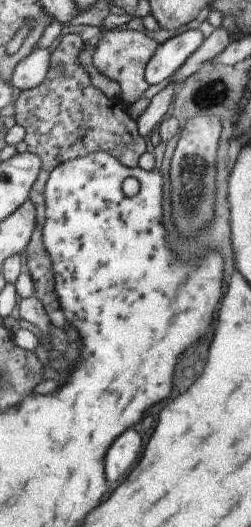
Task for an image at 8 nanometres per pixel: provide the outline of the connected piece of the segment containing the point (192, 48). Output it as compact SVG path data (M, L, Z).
M196 28L194 30L186 30L172 38L169 38L166 42L163 42L155 52L155 55L151 58L151 61L146 67L146 80L151 84L161 83L161 81L167 81L179 71L181 66L186 66L187 61L191 55L199 51L201 44L205 41L205 35Z

